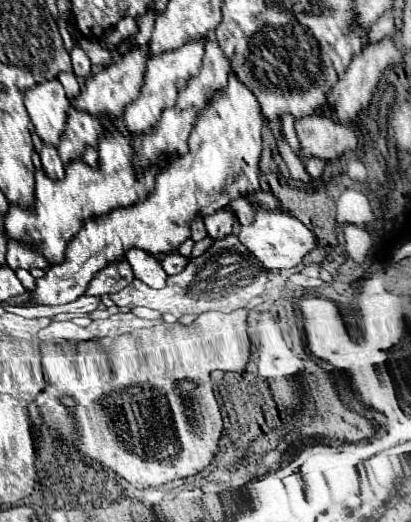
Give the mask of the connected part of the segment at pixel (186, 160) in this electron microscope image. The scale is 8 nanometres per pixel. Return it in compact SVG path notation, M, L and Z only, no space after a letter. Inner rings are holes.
M230 75L228 85L206 103L206 107L200 111L198 121L190 133L188 141L190 149L186 155L180 155L170 161L164 173L158 173L156 177L156 189L150 193L142 203L136 203L134 207L118 207L110 211L110 215L100 215L98 219L88 219L82 231L70 241L66 249L66 259L60 265L52 265L46 269L46 275L38 279L34 293L34 305L62 305L76 301L82 297L94 279L98 271L102 271L108 263L118 261L124 257L124 253L132 247L140 247L152 255L158 253L172 253L190 239L190 223L194 217L206 217L214 213L216 209L230 203L230 199L238 199L246 195L248 191L258 191L258 159L260 159L260 145L262 145L262 115L260 105L252 91L244 87L236 75Z

